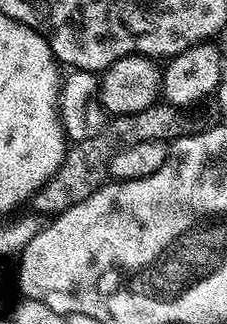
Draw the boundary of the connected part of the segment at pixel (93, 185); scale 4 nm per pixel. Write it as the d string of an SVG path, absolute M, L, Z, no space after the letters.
M159 101L140 113L111 118L108 123L108 133L75 143L67 150L60 169L56 169L52 178L34 195L33 210L39 216L53 217L72 209L72 205L84 201L84 197L92 197L92 193L96 193L96 189L100 189L103 183L107 182L110 162L119 147L136 145L140 141L173 141L182 138L183 135L195 134L196 126L194 127L192 120L186 119L186 115L185 110Z

